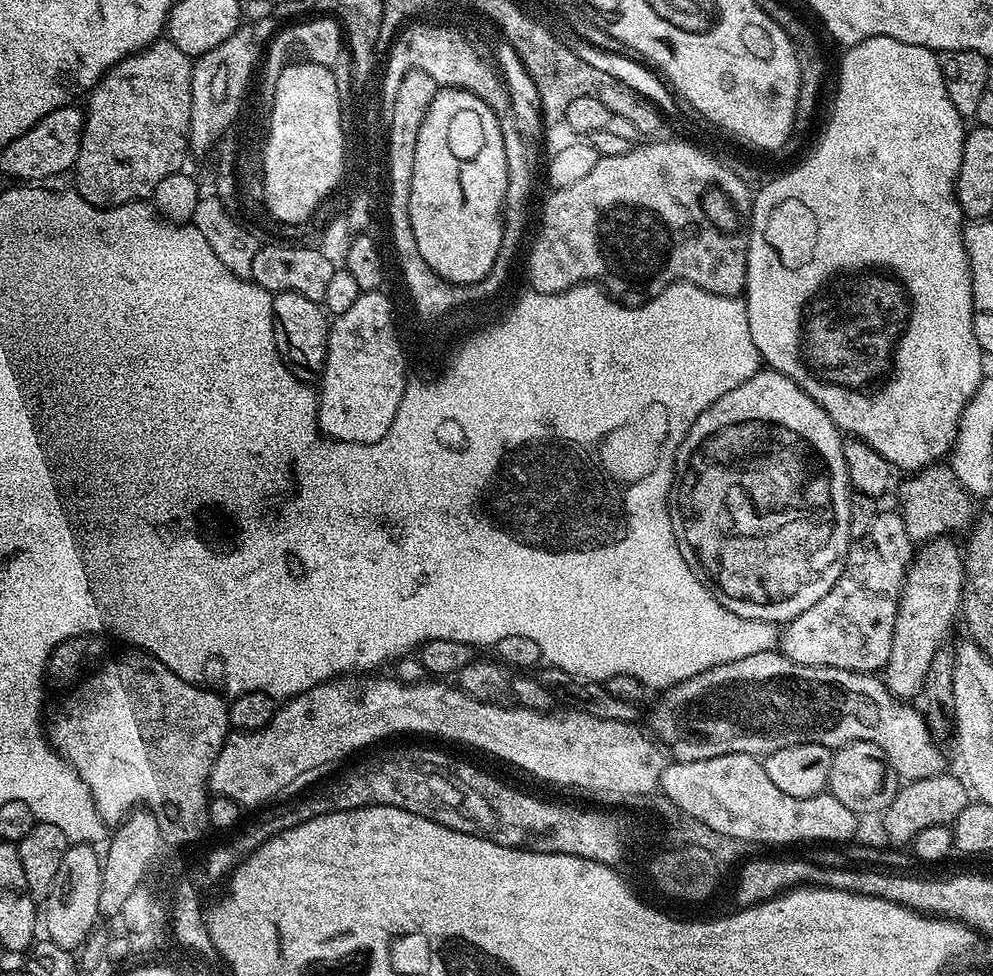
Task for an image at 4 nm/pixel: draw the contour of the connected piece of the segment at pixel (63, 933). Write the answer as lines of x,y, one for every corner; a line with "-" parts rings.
73,844
68,847
62,862
58,866
58,874
54,874
54,886
50,886
48,895
42,900
42,928
47,939
58,946
69,950
77,950
83,946
96,924
101,919
99,910
99,887
102,886
101,857
91,844

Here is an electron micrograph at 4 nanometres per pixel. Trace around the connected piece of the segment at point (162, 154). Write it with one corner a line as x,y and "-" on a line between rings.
161,38
149,44
147,48
141,52
134,52
124,60
119,60
116,65
107,72
106,75
87,93
88,108
84,112
84,133
82,134
82,142
78,150
78,158
74,175
76,175
76,184
74,190
83,200
90,202
96,208
113,208
119,204
134,204
144,202
152,195
152,191
158,186
158,182
162,182
162,178
166,178
170,174
181,171
185,167
184,159
190,156
188,146
188,128
190,126
190,118
192,117
192,65
193,57
182,54
182,50
178,50
178,46
174,46
174,42
167,38

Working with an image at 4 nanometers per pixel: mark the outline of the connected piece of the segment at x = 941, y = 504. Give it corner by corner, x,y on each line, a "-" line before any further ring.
937,462
929,468
909,475
900,488
900,506
906,532
914,542
927,542
947,537
950,532
963,533
973,523
973,497
969,495
962,482
955,476
954,470
947,463

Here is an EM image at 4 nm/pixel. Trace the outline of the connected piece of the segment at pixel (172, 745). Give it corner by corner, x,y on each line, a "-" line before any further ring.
147,654
136,655
140,656
124,656
121,660
110,661
109,664
101,663
91,675
81,679
79,683
69,691
73,692
61,702
60,709
56,712
55,750
71,768
76,770
78,778
82,778
82,782
86,782
86,786
94,798
94,806
98,810
98,814
103,818
105,824
109,826
120,824
121,820
128,815
129,811
135,809
137,806
143,806
155,814
160,812
159,808
164,808
162,819
171,824
177,822
183,822
184,824
198,822
201,810
206,807
206,795
204,796
204,792
206,793
206,777
212,773
214,762
222,750
224,741
227,740
230,735
228,704
218,693
211,692
208,688
200,688
204,686
201,686
199,683
184,680
178,674
171,672
162,662
155,660
154,657

